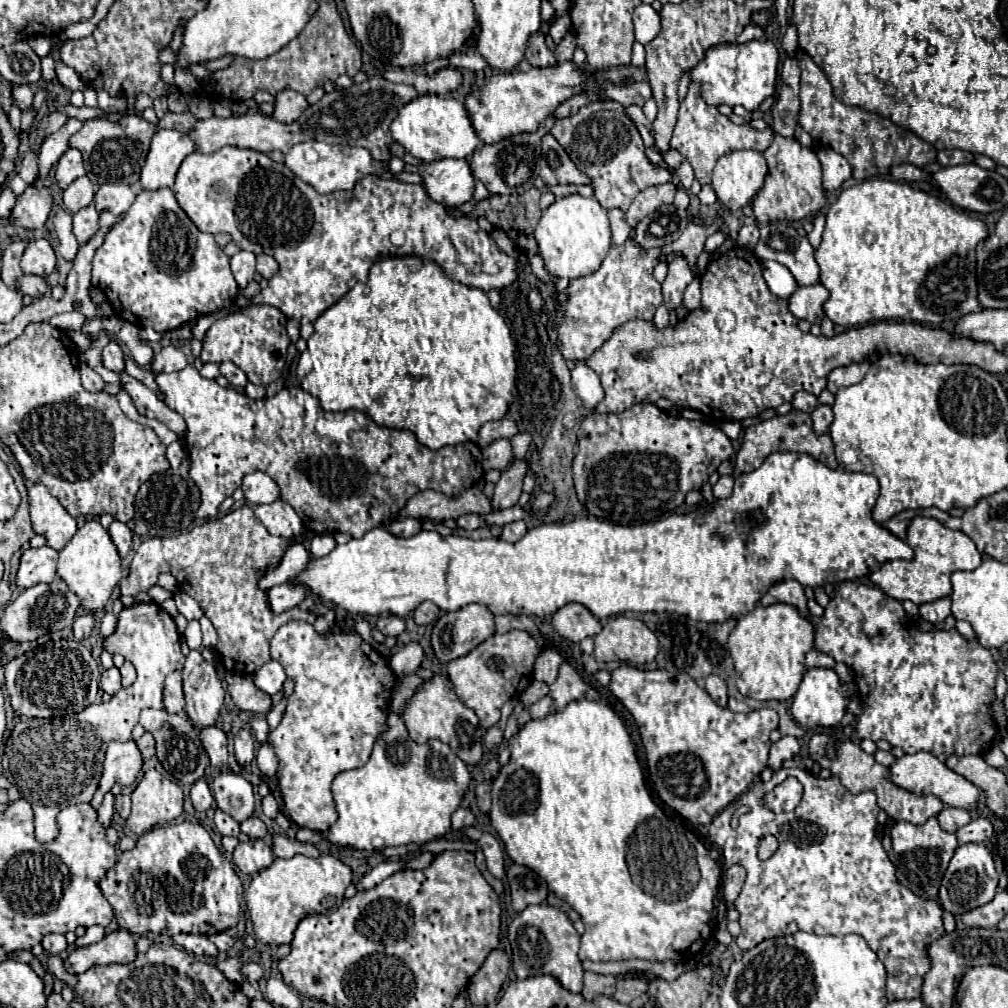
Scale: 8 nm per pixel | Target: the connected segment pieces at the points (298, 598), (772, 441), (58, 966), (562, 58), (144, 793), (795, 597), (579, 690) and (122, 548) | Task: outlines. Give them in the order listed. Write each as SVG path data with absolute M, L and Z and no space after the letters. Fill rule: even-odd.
M281 583L267 591L269 605L271 605L271 609L275 609L275 613L283 613L291 607L297 607L305 597L307 597L307 591L299 583L295 583L295 585Z
M791 409L787 415L775 415L773 419L767 419L759 425L751 425L745 429L745 437L743 437L743 445L735 457L735 465L739 471L749 473L755 471L769 453L775 451L799 451L799 453L807 453L811 457L815 457L817 461L823 461L827 467L837 467L835 461L835 453L833 453L833 441L829 433L815 433L813 431L813 423L809 413L805 411L797 411Z
M51 955L49 959L47 959L47 967L49 967L49 971L57 977L59 975L59 979L61 981L65 981L67 985L71 985L71 977L65 973L65 969L63 969L63 959L55 959L55 955Z
M567 33L563 37L563 41L555 47L555 57L559 63L565 63L565 61L571 61L573 59L573 49L577 47L575 43L575 35L573 33Z
M147 769L135 791L131 793L133 807L127 817L127 827L141 835L153 825L169 823L183 813L183 791L155 769Z
M783 579L783 581L777 581L765 595L763 599L759 601L763 607L767 605L773 605L773 603L789 603L789 605L795 605L803 615L807 615L807 599L805 599L805 593L803 593L803 587L799 581L795 579Z
M561 663L559 675L549 689L549 695L555 701L553 709L563 709L563 705L567 705L569 701L585 697L585 681L569 663Z
M113 521L111 527L109 527L109 535L111 535L119 555L125 557L129 553L129 549L131 549L131 537L133 537L131 529L125 523L121 523L121 521Z

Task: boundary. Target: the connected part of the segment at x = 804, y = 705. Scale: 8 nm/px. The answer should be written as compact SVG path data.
M811 667L811 669L805 671L803 681L799 685L799 691L793 697L791 713L793 713L793 717L795 717L795 721L799 725L807 725L807 727L837 727L839 721L845 715L849 693L851 693L849 685L841 685L839 677L837 677L837 673L833 669Z

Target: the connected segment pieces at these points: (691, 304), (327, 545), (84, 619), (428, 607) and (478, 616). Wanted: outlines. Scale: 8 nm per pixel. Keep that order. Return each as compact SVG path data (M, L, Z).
M695 277L695 279L687 285L687 289L685 289L683 305L685 305L687 309L697 309L699 303L701 303L701 287L699 287L699 279Z
M315 535L313 541L311 541L311 555L313 557L325 557L329 555L333 549L337 547L333 535Z
M83 613L75 619L73 623L73 633L75 633L75 639L87 639L91 635L91 629L95 625L95 619L91 613Z
M425 601L425 603L421 603L421 605L415 609L413 619L415 619L415 623L417 623L417 625L429 625L429 623L437 621L439 613L441 613L441 611L439 611L439 607L437 607L435 603Z
M469 603L457 611L451 613L443 613L439 617L439 621L433 627L433 635L431 635L431 643L433 643L433 651L437 655L439 661L449 663L455 657L467 655L475 645L483 643L487 637L491 637L495 633L495 623L493 623L493 613L479 603Z

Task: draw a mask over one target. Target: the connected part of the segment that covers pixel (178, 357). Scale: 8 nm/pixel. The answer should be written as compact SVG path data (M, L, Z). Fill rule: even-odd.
M167 345L167 347L163 347L163 349L155 355L155 359L153 359L153 363L151 363L151 371L153 371L153 373L181 371L185 365L187 365L185 355L183 355L177 347Z

